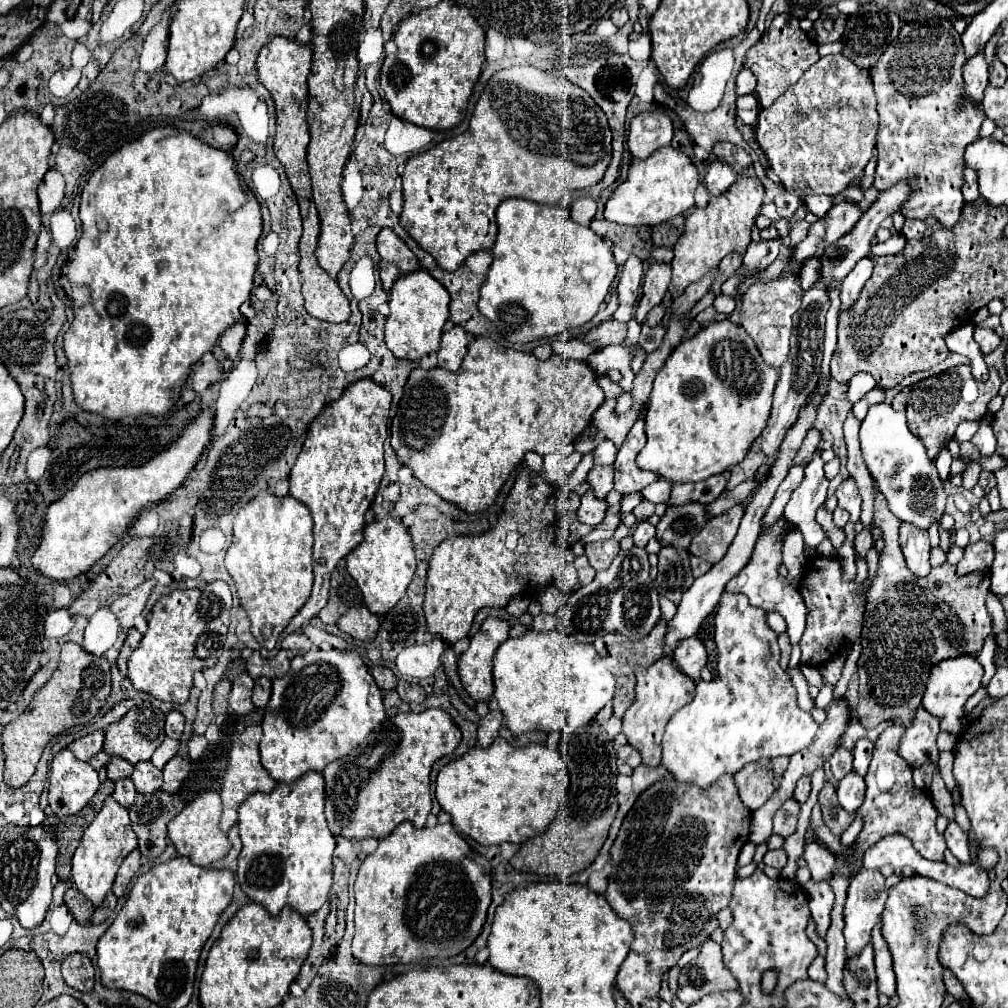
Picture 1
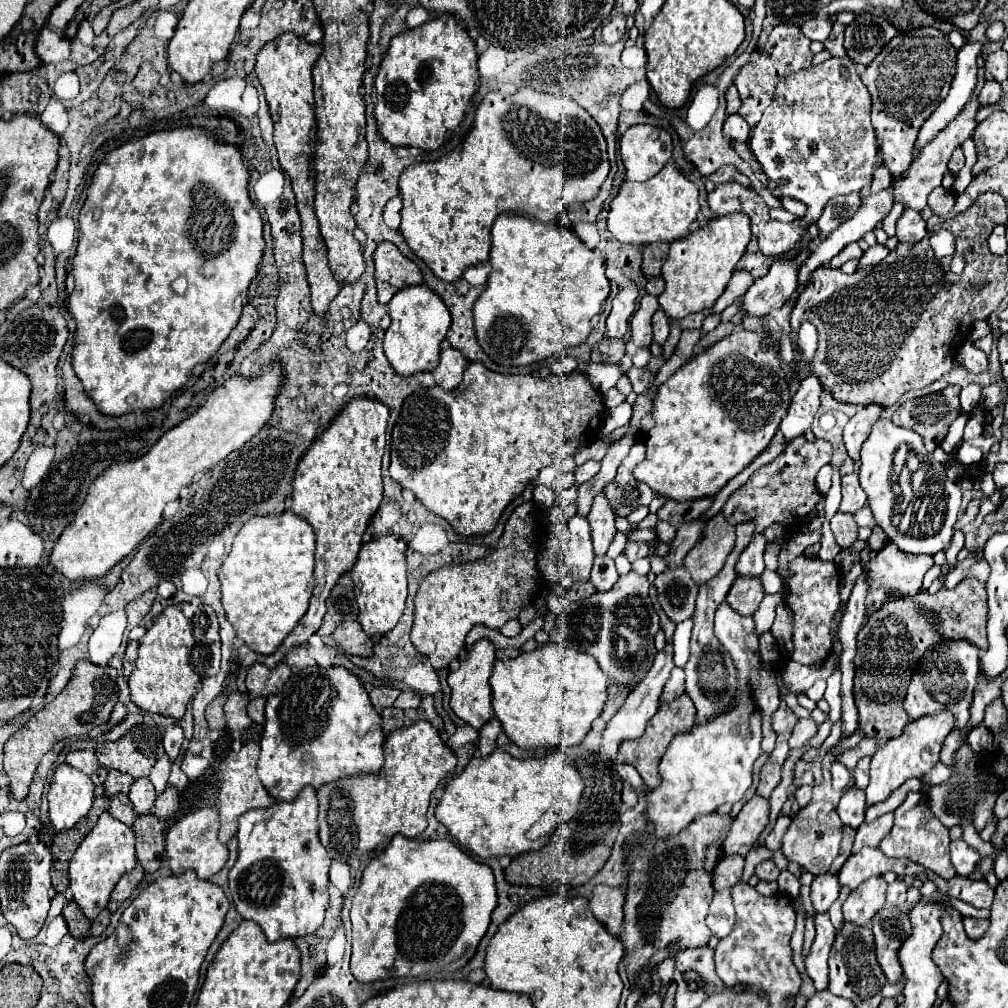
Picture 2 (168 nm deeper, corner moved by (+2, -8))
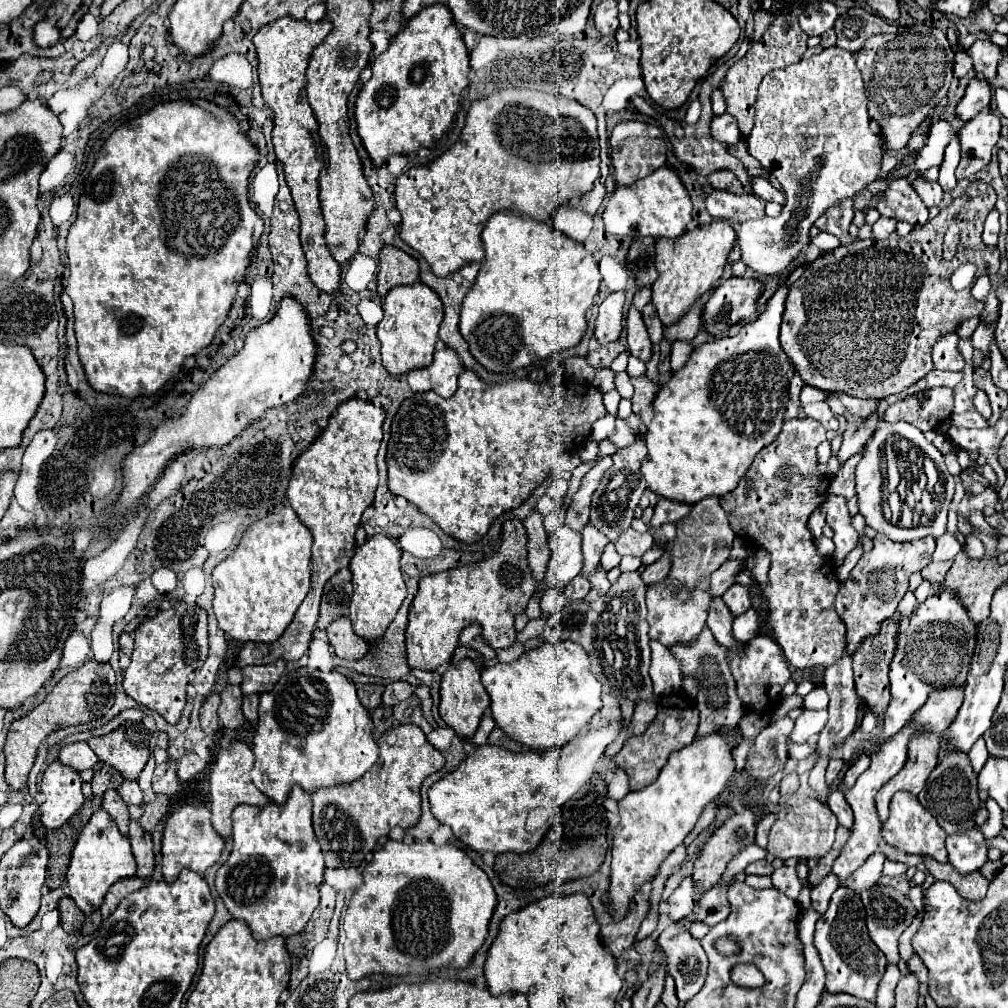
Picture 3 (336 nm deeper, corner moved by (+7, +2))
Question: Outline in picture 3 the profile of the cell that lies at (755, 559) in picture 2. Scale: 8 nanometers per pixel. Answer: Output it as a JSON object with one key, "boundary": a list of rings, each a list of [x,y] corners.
{"boundary":[[[728,559],[718,571],[714,571],[708,593],[714,595],[714,597],[720,597],[730,585],[734,585],[736,575],[742,573],[742,569],[744,569],[744,563],[742,563],[740,559],[738,559],[738,561],[730,561],[730,559]]]}

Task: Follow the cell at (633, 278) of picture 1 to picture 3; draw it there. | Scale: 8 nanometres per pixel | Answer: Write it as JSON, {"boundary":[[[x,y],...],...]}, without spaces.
{"boundary":[[[616,291],[616,293],[610,293],[600,309],[598,309],[598,317],[596,317],[596,337],[598,337],[598,343],[600,345],[606,345],[606,343],[612,343],[620,337],[622,333],[622,311],[624,307],[624,291]]]}

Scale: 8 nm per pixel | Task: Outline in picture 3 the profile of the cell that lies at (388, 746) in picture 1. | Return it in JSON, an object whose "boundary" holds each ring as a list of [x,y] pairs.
{"boundary":[[[406,723],[406,725],[392,727],[380,735],[378,761],[358,781],[346,783],[346,785],[322,787],[314,791],[312,793],[312,803],[314,803],[312,821],[314,821],[314,833],[318,837],[318,843],[322,845],[326,867],[352,867],[352,865],[364,867],[366,857],[376,849],[376,841],[386,835],[386,827],[408,829],[416,825],[420,819],[420,785],[428,775],[432,775],[434,771],[440,771],[444,763],[446,763],[444,755],[428,743],[424,731],[414,723]]]}

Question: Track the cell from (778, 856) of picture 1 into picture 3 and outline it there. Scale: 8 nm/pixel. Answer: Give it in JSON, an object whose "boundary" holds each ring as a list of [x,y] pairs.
{"boundary":[[[760,859],[760,861],[754,861],[746,867],[746,875],[772,875],[774,873],[774,867],[766,861],[766,859]]]}

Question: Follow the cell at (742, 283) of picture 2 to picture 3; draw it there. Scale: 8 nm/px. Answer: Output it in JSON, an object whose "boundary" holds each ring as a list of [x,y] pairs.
{"boundary":[[[710,293],[698,297],[696,303],[688,309],[688,313],[676,325],[670,325],[664,329],[664,337],[668,341],[678,341],[678,339],[690,341],[690,339],[694,339],[700,325],[702,325],[702,309],[704,309],[704,303],[708,297],[710,297]]]}

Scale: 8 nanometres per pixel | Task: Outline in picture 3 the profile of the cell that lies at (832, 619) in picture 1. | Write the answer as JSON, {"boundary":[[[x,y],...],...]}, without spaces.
{"boundary":[[[790,419],[782,425],[782,433],[774,439],[774,445],[766,445],[754,459],[754,465],[746,471],[746,477],[738,483],[734,493],[726,493],[720,499],[722,509],[728,513],[730,525],[736,535],[746,535],[750,541],[772,553],[772,567],[768,571],[770,587],[762,593],[768,599],[770,617],[768,623],[774,629],[774,637],[782,647],[788,663],[796,669],[806,667],[828,667],[840,659],[846,645],[846,627],[834,611],[834,597],[840,589],[834,575],[832,561],[822,557],[814,547],[814,537],[806,527],[810,513],[826,501],[830,481],[818,473],[816,447],[826,439],[826,429],[814,419]]]}

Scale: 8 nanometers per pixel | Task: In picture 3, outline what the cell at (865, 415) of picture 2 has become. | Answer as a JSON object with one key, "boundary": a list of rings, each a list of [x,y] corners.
{"boundary":[[[876,411],[870,413],[868,421],[862,423],[862,425],[854,425],[854,423],[846,425],[846,431],[842,435],[844,441],[842,441],[842,447],[838,451],[840,463],[844,463],[846,459],[850,459],[852,455],[856,455],[856,453],[860,453],[864,449],[866,441],[872,437],[876,425],[878,425],[878,413]]]}

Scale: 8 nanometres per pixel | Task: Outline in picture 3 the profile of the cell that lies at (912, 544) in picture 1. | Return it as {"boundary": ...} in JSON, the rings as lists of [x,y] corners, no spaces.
{"boundary":[[[880,533],[874,537],[874,549],[860,557],[860,561],[850,571],[848,581],[838,591],[836,597],[836,613],[840,615],[840,619],[848,629],[846,637],[848,637],[850,653],[856,651],[856,647],[864,637],[878,633],[878,623],[890,617],[890,613],[894,613],[900,599],[908,591],[910,575],[914,571],[924,569],[932,561],[934,549],[936,549],[936,541],[932,537],[910,543],[896,543]]]}

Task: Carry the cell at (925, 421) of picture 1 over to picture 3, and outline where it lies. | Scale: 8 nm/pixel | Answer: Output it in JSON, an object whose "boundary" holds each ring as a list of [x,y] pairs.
{"boundary":[[[934,387],[892,403],[886,409],[884,419],[890,423],[908,421],[920,431],[930,431],[938,429],[938,425],[950,417],[952,409],[954,391],[950,387]]]}

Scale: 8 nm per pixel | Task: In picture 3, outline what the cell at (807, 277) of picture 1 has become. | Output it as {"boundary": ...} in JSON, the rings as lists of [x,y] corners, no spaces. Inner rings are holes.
{"boundary":[[[972,181],[966,189],[966,193],[958,199],[954,199],[954,207],[950,205],[948,209],[942,209],[938,213],[938,217],[930,219],[926,225],[922,227],[914,227],[906,237],[898,237],[896,233],[890,235],[890,239],[884,239],[884,241],[874,241],[874,239],[858,239],[856,243],[852,243],[850,247],[836,247],[834,251],[828,251],[824,255],[820,255],[816,261],[808,263],[804,267],[804,275],[794,281],[794,285],[790,287],[790,293],[788,293],[788,299],[786,299],[786,309],[784,309],[784,317],[782,317],[782,325],[780,325],[780,343],[782,343],[782,349],[784,353],[790,357],[790,361],[794,363],[796,371],[800,373],[800,377],[808,383],[808,385],[814,385],[826,393],[846,393],[846,395],[852,395],[852,397],[860,397],[860,399],[884,399],[888,395],[894,395],[894,393],[900,393],[902,389],[910,387],[912,383],[920,381],[926,373],[930,373],[930,369],[934,367],[932,365],[932,347],[942,339],[942,335],[948,335],[952,333],[954,329],[960,327],[962,321],[970,319],[970,317],[980,317],[982,315],[982,309],[984,309],[984,303],[976,301],[972,297],[970,291],[952,291],[950,287],[950,275],[954,273],[954,269],[958,269],[962,263],[966,261],[972,261],[976,263],[978,267],[978,275],[994,275],[998,273],[1000,269],[1000,251],[997,247],[988,247],[984,245],[982,241],[982,225],[984,225],[984,219],[986,215],[994,209],[994,203],[996,203],[996,193],[990,185],[986,185],[984,181]],[[950,221],[956,221],[962,235],[960,235],[960,245],[958,245],[958,251],[954,255],[954,261],[944,261],[942,259],[942,237],[944,237],[944,231],[946,227],[950,225]]]}

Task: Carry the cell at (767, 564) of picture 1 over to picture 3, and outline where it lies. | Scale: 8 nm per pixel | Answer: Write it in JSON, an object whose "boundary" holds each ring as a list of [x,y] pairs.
{"boundary":[[[734,583],[724,595],[722,601],[728,605],[732,615],[740,615],[750,607],[750,589],[746,585]]]}

